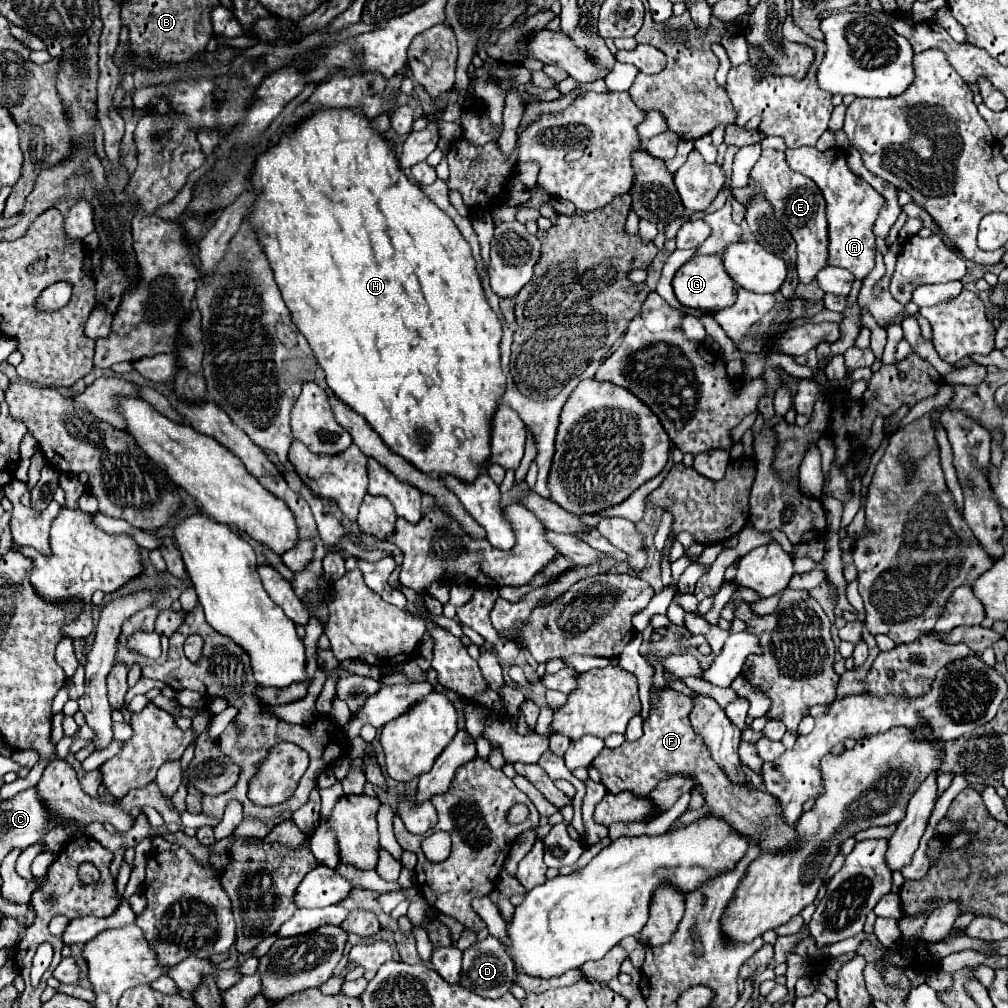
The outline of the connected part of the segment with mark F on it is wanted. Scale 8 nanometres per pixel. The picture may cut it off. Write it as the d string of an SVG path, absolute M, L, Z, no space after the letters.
M651 687L651 711L643 723L643 737L637 741L625 741L621 747L605 747L593 761L593 767L601 773L601 781L609 793L631 791L635 797L647 797L659 781L671 775L685 775L693 779L695 787L709 805L709 811L717 817L723 817L737 833L749 835L759 841L767 851L777 851L789 845L795 839L795 829L779 821L779 807L771 795L763 791L747 791L745 785L735 785L727 779L723 769L711 759L703 739L695 735L687 719L691 711L691 699L683 693L677 693L669 687L655 689Z

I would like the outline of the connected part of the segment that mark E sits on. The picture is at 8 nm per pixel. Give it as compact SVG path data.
M763 149L759 161L751 169L749 185L743 189L733 189L733 197L747 205L753 203L761 193L771 203L775 217L791 231L795 243L797 243L797 275L799 283L809 283L815 279L817 271L827 265L827 219L825 219L825 199L819 191L819 187L805 175L795 173L787 161L783 151L775 149Z

